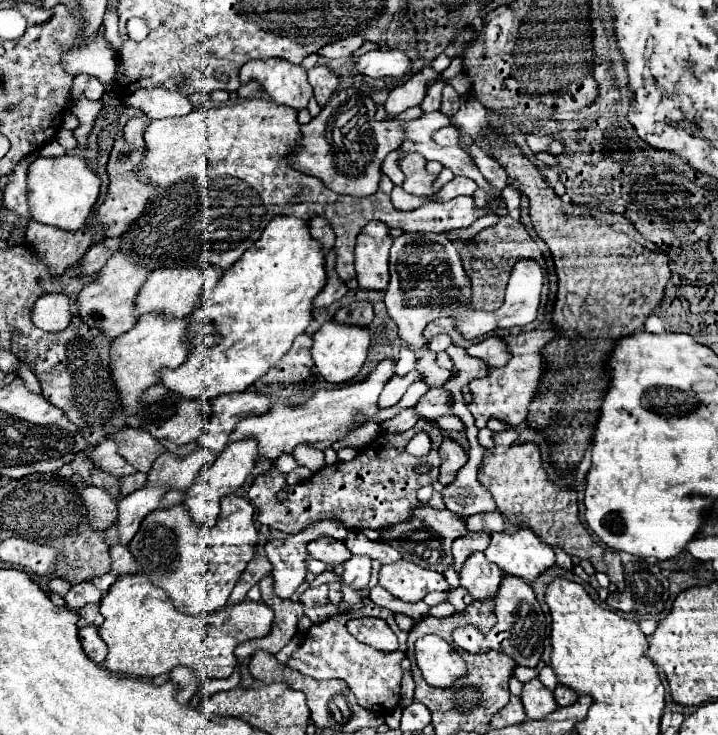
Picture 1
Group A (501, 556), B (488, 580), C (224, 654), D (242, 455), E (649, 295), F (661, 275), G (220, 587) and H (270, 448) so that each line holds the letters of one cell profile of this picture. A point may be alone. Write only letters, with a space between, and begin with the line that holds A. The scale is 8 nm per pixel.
A
B
C
D
E F
G
H

